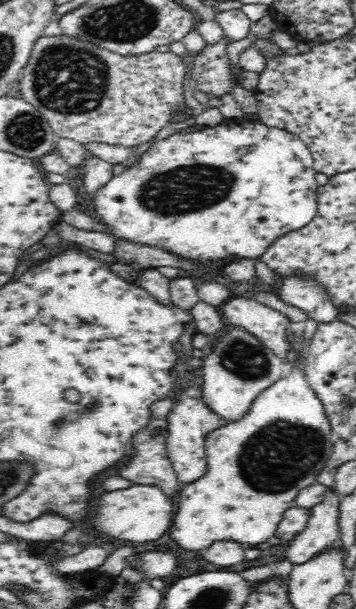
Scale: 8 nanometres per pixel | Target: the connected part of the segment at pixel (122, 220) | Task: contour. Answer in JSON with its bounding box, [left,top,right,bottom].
[94,120,319,269]

